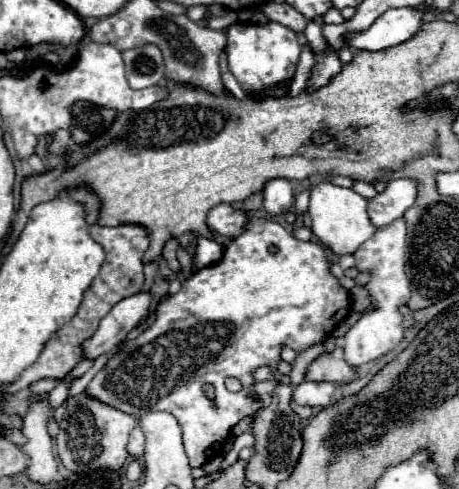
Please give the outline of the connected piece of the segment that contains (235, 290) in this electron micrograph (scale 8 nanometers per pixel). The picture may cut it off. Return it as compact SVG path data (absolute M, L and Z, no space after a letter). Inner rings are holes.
M249 217L249 221L247 221L243 233L241 233L239 237L235 237L235 239L231 241L231 245L223 251L223 259L221 259L219 263L215 263L215 265L209 265L209 267L199 269L191 279L185 279L185 281L183 281L181 291L179 291L177 295L171 295L171 297L167 297L165 301L161 301L161 303L157 305L157 309L155 309L155 321L153 321L153 325L147 327L135 341L125 343L123 351L117 353L117 355L93 377L93 381L91 381L89 387L87 387L87 393L89 393L91 397L95 397L95 399L99 399L99 401L103 401L103 403L107 403L107 405L111 405L111 407L123 411L123 413L133 415L133 417L139 417L139 415L145 413L145 411L169 411L171 415L177 417L177 421L179 421L179 425L181 425L181 429L183 429L183 445L185 445L185 453L187 453L187 457L189 457L189 465L191 465L191 467L201 467L205 461L213 459L213 457L219 457L219 455L223 453L223 441L227 441L227 437L231 435L231 427L233 427L233 425L237 425L243 417L253 415L257 409L261 409L263 405L269 403L271 393L273 393L277 381L257 383L257 381L251 377L251 371L257 369L257 367L261 367L261 365L269 365L269 367L275 369L277 363L281 361L281 347L283 347L283 345L287 345L287 347L291 347L291 349L295 349L295 351L303 351L303 349L307 349L309 345L327 339L327 337L333 333L333 329L349 315L349 311L351 311L349 291L347 291L347 289L339 283L339 279L331 273L331 265L333 265L333 261L331 261L329 249L327 249L325 245L313 243L313 241L299 241L299 239L293 237L283 225L279 225L277 221L271 221L271 219L265 219L265 217ZM269 245L277 245L279 251L277 251L277 253L269 253ZM227 377L237 377L237 379L241 381L241 385L243 385L243 387L241 387L241 393L229 393L229 391L225 389L225 379L227 379ZM205 383L211 383L211 385L215 387L215 401L213 401L213 403L211 403L211 401L205 397L205 393L203 393L203 385L205 385ZM253 393L259 395L261 401L251 401L251 395L253 395Z

